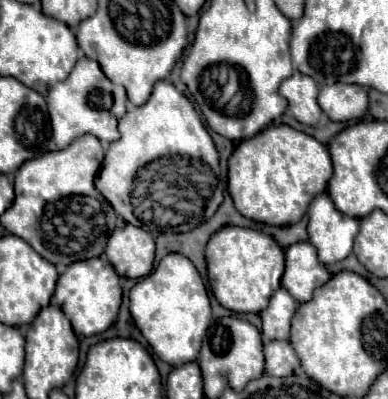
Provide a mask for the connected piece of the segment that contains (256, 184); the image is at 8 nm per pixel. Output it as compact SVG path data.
M285 123L269 125L255 137L241 141L229 157L229 193L237 211L253 221L267 225L291 225L297 223L311 203L311 199L327 189L327 181L333 174L332 161L325 145L315 137L297 131Z

